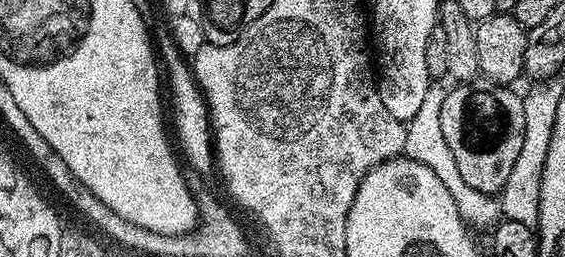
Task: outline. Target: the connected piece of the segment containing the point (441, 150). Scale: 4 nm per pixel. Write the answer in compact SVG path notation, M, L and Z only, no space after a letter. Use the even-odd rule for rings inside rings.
M441 83L430 84L427 95L423 95L423 104L419 106L418 113L405 126L407 139L404 156L411 157L414 161L422 161L431 171L435 171L435 175L439 175L439 179L443 179L443 187L451 191L451 199L455 199L455 207L466 225L470 227L485 225L498 216L499 205L492 196L475 191L475 187L467 187L463 183L463 175L459 175L455 155L451 155L451 147L447 147L447 139L443 139L443 127L439 127L439 111L446 92L446 86L441 86Z

